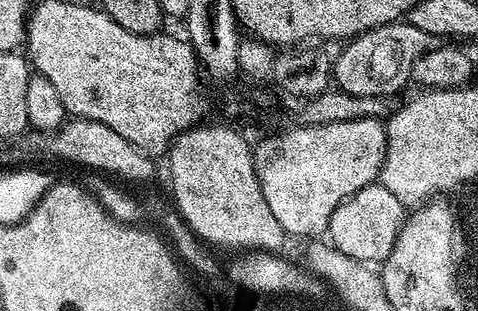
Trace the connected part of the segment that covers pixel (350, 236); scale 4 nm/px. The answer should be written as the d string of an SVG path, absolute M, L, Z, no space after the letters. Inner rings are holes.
M378 183L366 185L342 201L337 211L333 211L327 224L326 236L329 244L341 251L341 255L349 255L364 263L382 263L393 251L404 220L405 206L397 199L397 195L389 192L389 187Z

